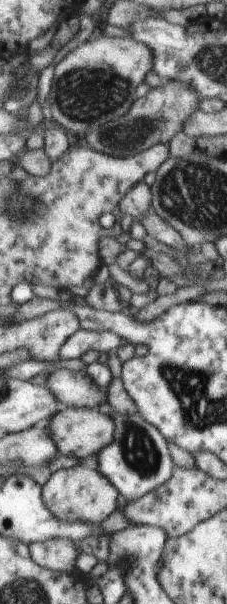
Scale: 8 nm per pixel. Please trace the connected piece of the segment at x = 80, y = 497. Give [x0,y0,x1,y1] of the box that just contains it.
[44,465,119,526]

